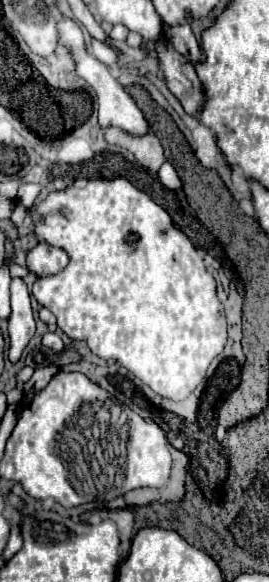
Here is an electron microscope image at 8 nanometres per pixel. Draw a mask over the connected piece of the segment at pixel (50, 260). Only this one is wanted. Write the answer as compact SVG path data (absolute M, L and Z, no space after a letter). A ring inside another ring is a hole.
M44 242L36 244L26 256L28 270L32 274L36 274L38 278L58 274L66 264L68 264L68 254L64 250L60 250L60 248L48 246Z

